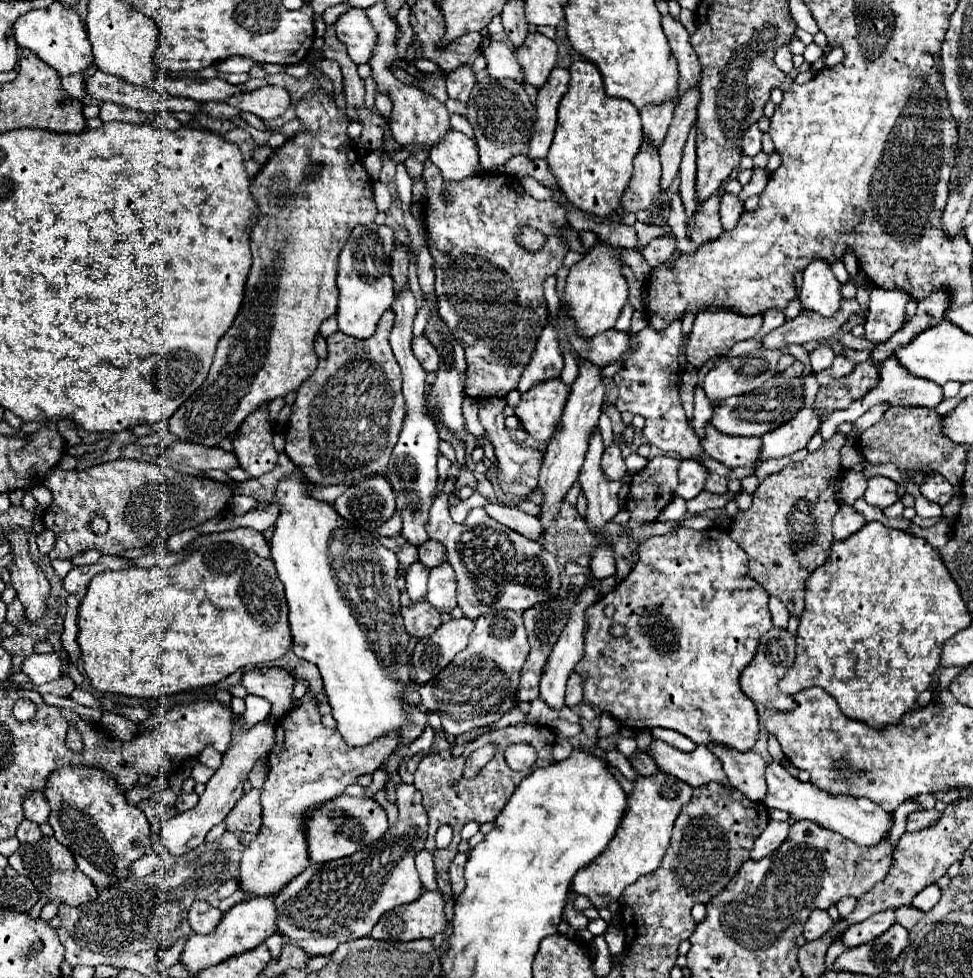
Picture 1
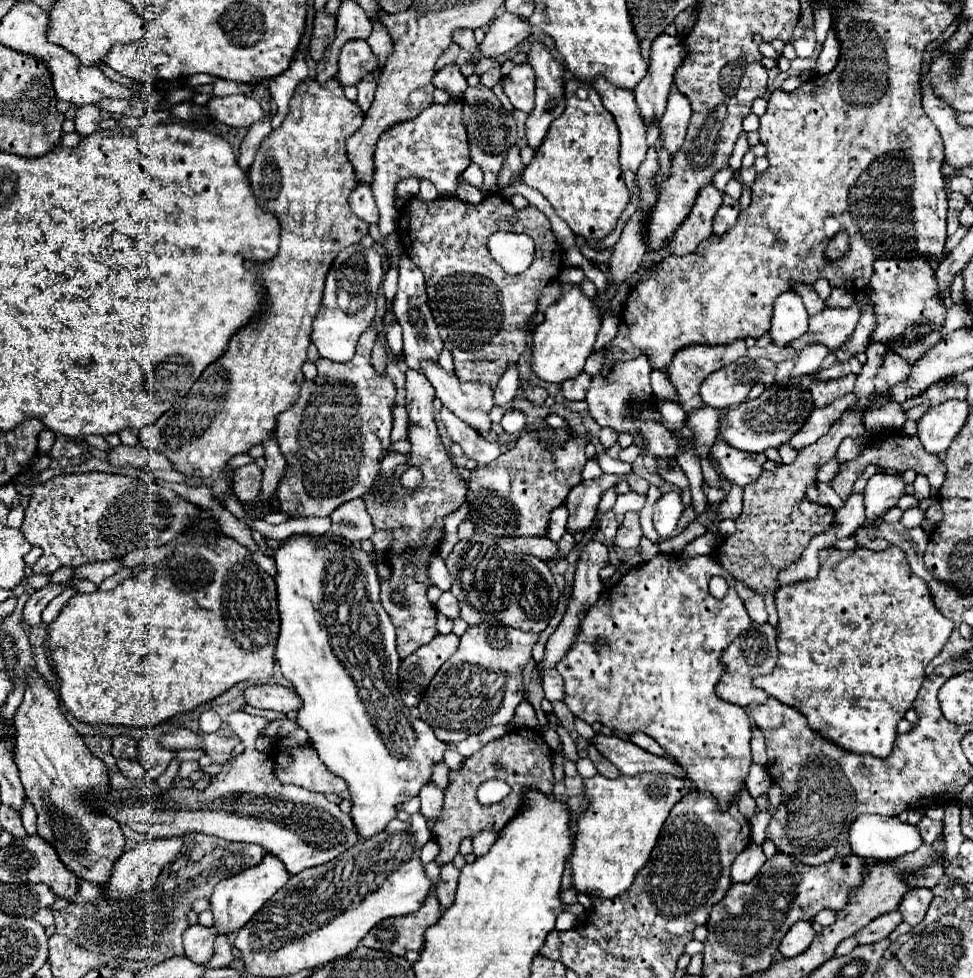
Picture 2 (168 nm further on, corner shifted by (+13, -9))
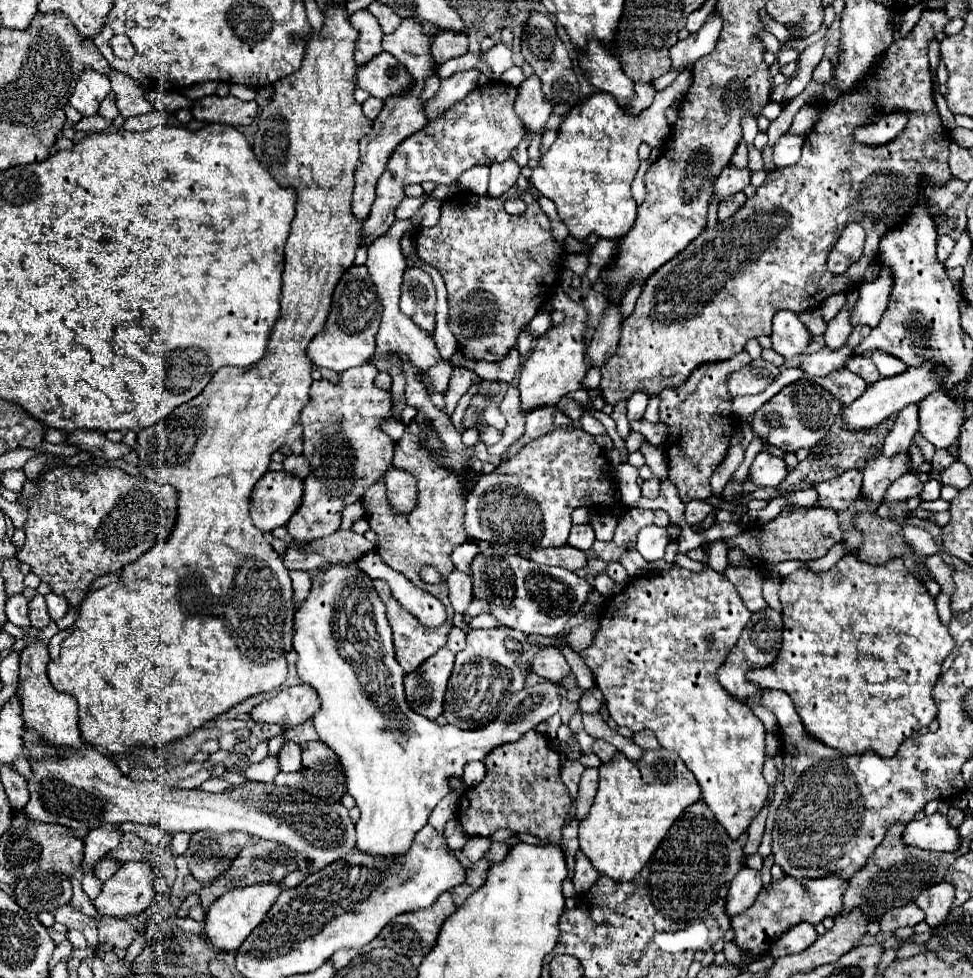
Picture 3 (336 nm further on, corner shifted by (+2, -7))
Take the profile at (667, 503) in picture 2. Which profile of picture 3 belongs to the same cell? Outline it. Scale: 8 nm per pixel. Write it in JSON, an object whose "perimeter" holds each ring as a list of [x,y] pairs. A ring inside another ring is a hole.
{"perimeter":[[[646,527],[638,533],[638,541],[636,541],[636,549],[640,551],[640,555],[650,563],[654,559],[662,559],[664,557],[664,549],[668,545],[668,537],[666,537],[666,527]]]}

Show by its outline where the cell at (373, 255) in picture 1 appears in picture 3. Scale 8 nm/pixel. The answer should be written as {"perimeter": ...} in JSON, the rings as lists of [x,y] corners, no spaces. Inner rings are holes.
{"perimeter":[[[350,267],[338,281],[332,297],[332,309],[328,315],[328,327],[324,327],[308,345],[306,355],[316,367],[332,369],[334,373],[344,373],[346,369],[364,365],[374,355],[374,337],[380,325],[380,297],[366,267]]]}

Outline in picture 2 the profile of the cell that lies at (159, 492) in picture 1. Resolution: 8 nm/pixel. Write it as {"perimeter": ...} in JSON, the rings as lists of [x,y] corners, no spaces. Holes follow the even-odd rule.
{"perimeter":[[[113,473],[59,475],[45,483],[37,483],[33,487],[29,507],[25,509],[25,521],[23,521],[21,533],[31,545],[39,545],[43,549],[43,555],[33,565],[33,571],[51,575],[63,565],[79,567],[85,563],[123,557],[131,549],[165,545],[173,541],[183,529],[193,525],[199,519],[199,515],[201,515],[201,509],[197,505],[185,501],[171,489],[145,483],[143,479],[133,479],[125,475],[113,475]]]}

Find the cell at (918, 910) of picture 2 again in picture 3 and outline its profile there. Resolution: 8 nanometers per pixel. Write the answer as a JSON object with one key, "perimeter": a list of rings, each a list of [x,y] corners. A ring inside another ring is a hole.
{"perimeter":[[[942,881],[938,885],[932,885],[930,889],[924,889],[924,893],[920,893],[920,897],[916,899],[916,905],[926,913],[926,923],[930,927],[938,927],[946,921],[952,901],[954,887],[948,881]]]}

